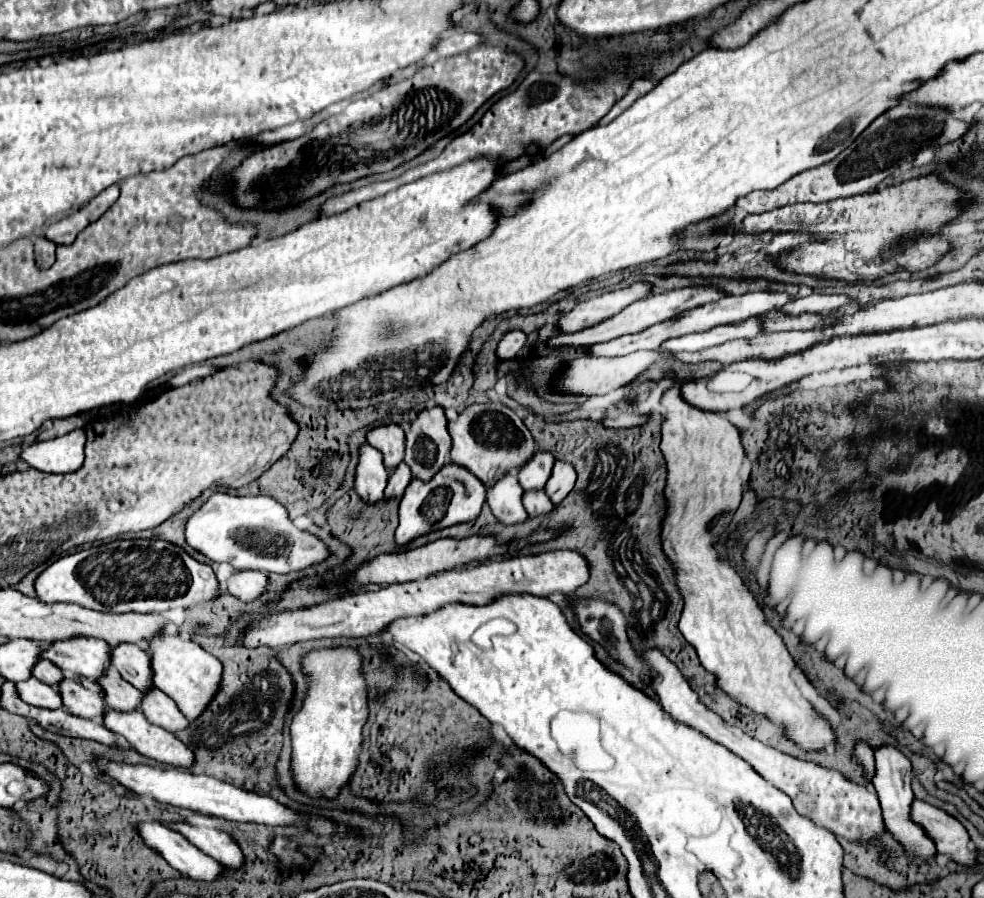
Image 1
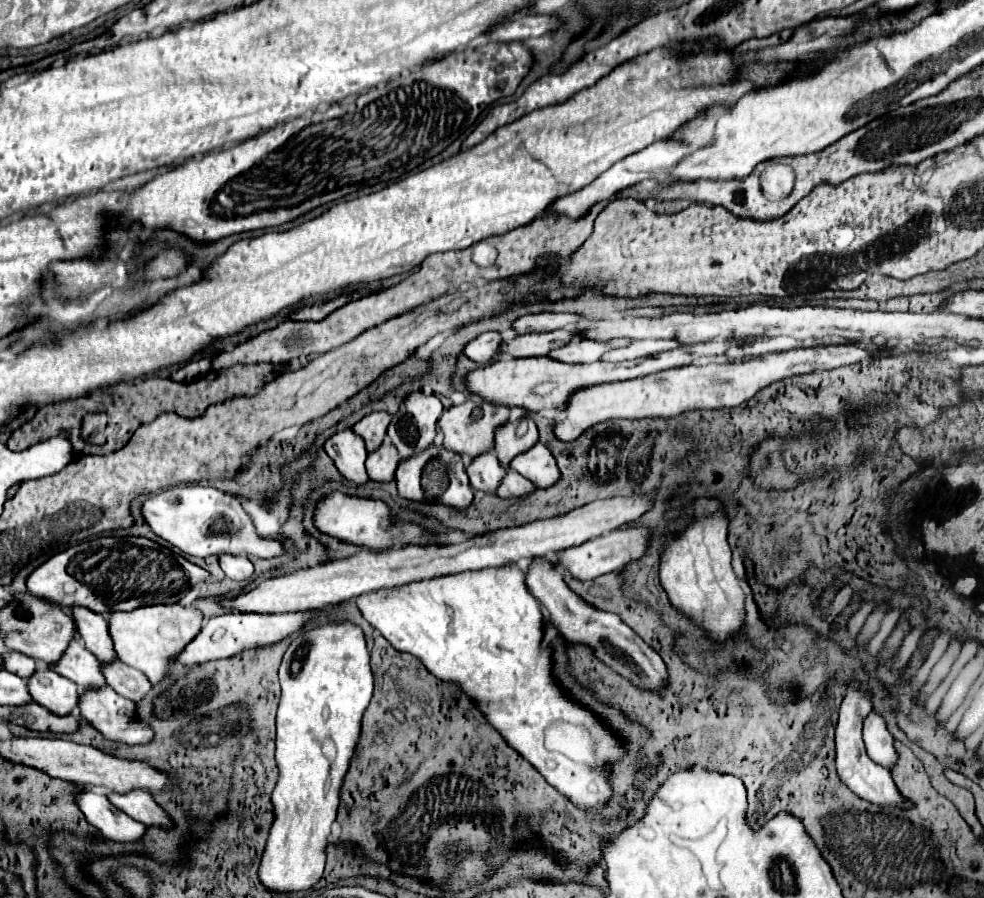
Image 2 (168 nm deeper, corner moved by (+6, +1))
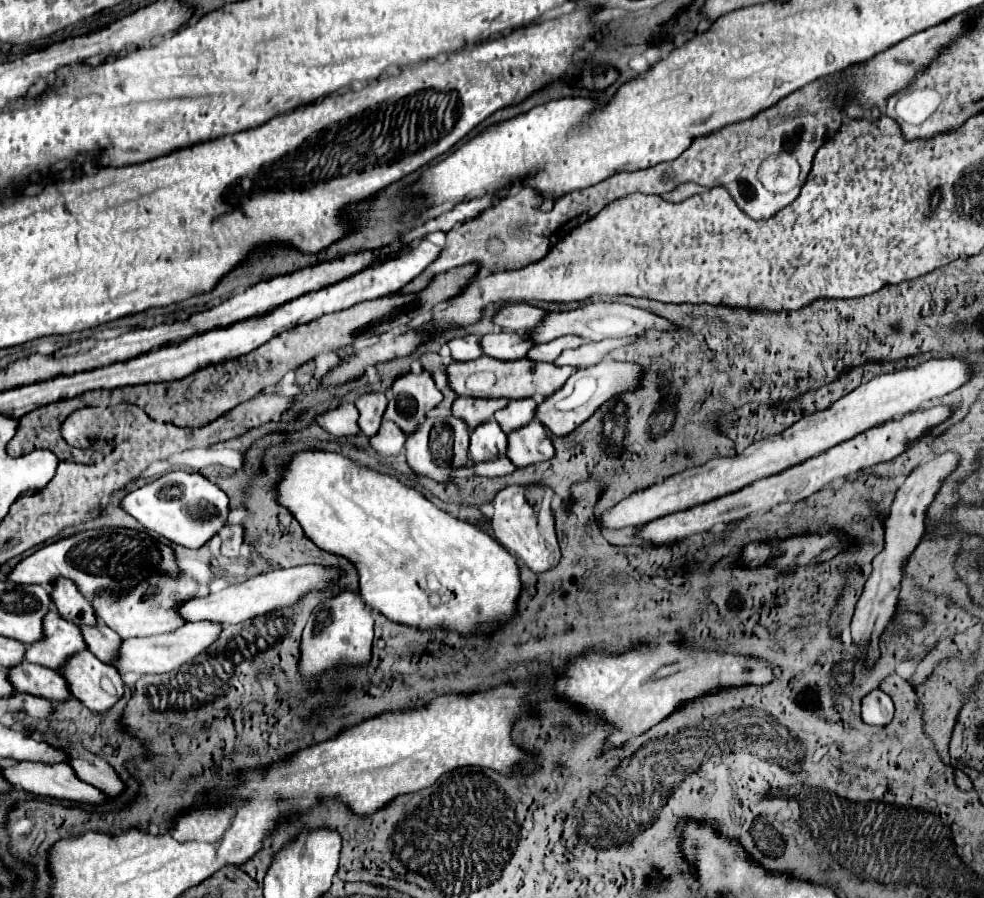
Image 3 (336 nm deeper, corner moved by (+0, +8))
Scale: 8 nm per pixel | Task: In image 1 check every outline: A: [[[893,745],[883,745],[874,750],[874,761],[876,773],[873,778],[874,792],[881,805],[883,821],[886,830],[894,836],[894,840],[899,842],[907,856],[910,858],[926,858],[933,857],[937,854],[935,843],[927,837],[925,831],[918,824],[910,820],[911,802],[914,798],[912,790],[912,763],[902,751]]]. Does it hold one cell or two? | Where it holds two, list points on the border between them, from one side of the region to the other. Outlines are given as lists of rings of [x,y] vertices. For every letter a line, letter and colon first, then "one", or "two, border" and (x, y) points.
A: one

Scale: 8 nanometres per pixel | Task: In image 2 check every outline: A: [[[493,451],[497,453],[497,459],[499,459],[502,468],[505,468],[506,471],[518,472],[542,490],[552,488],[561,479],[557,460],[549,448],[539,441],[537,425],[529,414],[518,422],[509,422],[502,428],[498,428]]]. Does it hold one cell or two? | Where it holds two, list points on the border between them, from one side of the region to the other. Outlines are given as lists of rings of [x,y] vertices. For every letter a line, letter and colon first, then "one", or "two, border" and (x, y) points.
A: two, border (539, 442), (537, 441), (511, 461), (512, 470)

